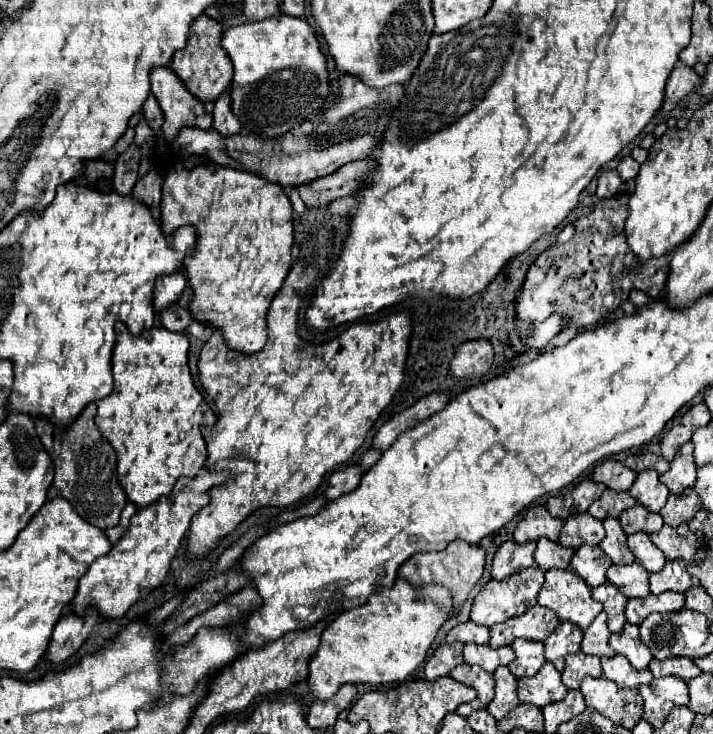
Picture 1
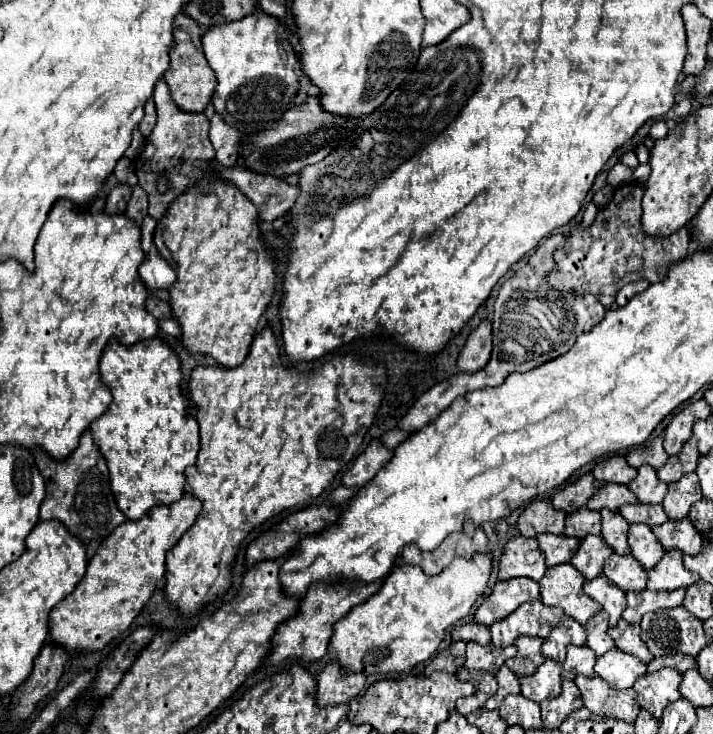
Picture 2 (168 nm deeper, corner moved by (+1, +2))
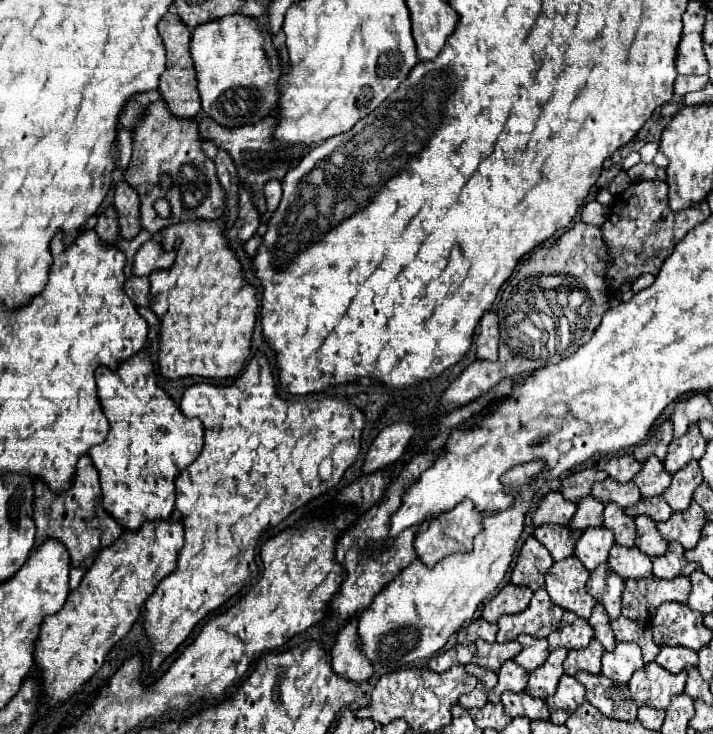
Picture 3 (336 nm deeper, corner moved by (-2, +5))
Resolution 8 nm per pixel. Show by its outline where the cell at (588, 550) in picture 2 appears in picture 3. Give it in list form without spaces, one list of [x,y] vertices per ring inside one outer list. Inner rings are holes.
[[[587,528],[575,546],[575,556],[585,564],[589,572],[593,572],[599,564],[607,562],[613,544],[613,534],[607,528]]]

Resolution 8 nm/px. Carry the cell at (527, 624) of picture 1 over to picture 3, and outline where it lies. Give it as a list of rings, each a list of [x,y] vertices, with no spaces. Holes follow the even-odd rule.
[[[545,588],[533,592],[529,606],[513,616],[501,616],[497,626],[497,642],[515,640],[519,634],[529,634],[535,638],[547,638],[553,630],[559,628],[563,608],[559,608],[547,594]]]

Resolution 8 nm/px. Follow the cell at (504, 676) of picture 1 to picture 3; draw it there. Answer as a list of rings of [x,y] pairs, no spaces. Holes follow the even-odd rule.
[[[507,660],[499,670],[497,686],[489,692],[489,702],[499,702],[503,692],[523,692],[527,678],[529,678],[527,670],[523,670],[513,660]]]

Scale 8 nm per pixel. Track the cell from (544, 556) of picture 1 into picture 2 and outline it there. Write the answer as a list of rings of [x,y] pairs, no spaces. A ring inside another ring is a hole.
[[[540,533],[536,539],[540,543],[542,553],[546,555],[546,567],[568,563],[572,559],[572,555],[576,553],[576,549],[578,549],[578,539],[566,537],[566,535]]]

